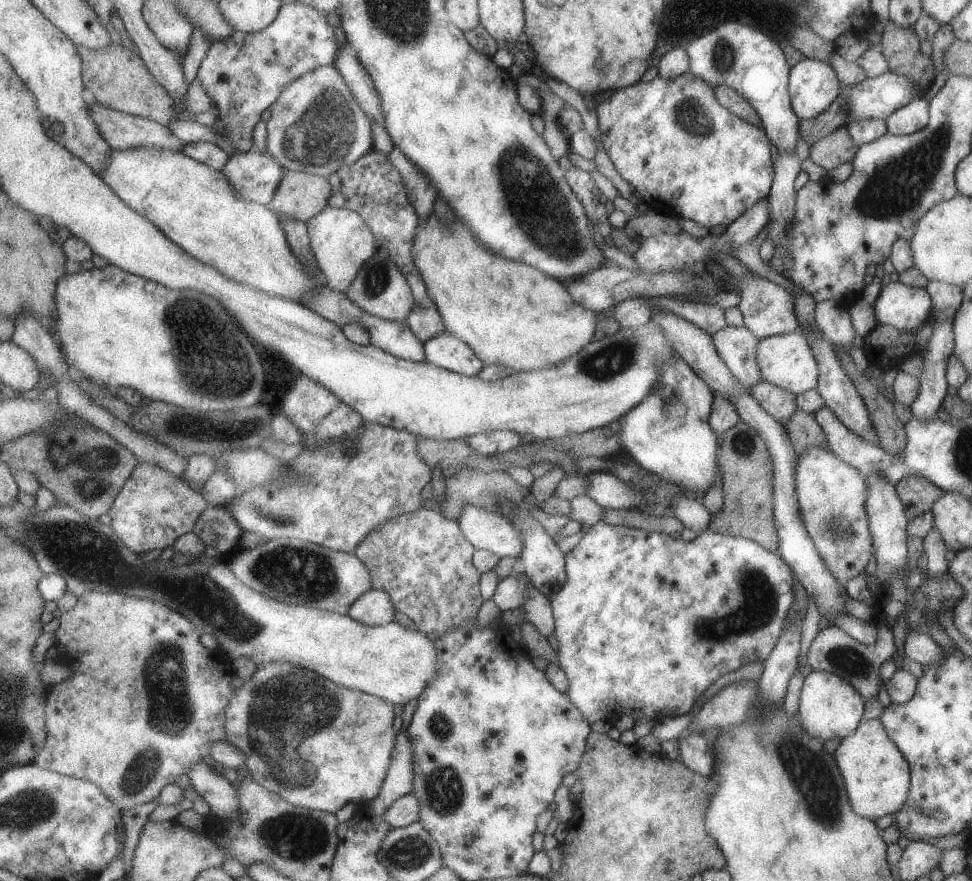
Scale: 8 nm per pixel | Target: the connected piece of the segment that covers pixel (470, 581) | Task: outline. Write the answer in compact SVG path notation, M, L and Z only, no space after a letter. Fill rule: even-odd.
M424 506L416 512L387 520L382 527L376 527L363 540L356 553L372 569L375 588L389 592L399 612L413 618L423 633L438 632L442 635L456 627L478 623L476 617L486 602L486 597L482 588L483 572L475 563L477 549L464 534L460 521L449 518L430 506Z

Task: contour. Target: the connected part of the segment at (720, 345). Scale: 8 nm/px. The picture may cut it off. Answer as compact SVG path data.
M728 326L711 335L718 356L747 391L763 378L757 361L759 338L746 326Z

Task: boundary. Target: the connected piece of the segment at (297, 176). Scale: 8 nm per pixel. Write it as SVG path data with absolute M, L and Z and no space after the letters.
M286 169L283 183L279 186L276 198L271 202L272 207L280 216L283 224L284 219L299 219L308 223L315 216L318 216L326 207L329 206L329 200L333 193L331 182L323 176L310 173L301 173Z

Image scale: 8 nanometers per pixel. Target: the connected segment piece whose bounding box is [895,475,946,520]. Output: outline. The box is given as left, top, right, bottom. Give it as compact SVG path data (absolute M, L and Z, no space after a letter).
M918 475L905 476L895 486L908 520L931 511L933 504L946 493L930 479Z

